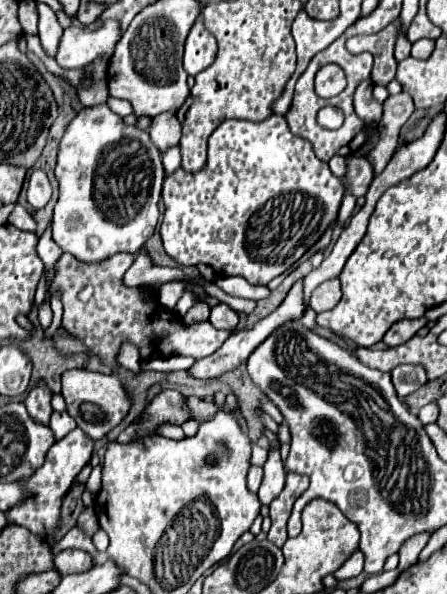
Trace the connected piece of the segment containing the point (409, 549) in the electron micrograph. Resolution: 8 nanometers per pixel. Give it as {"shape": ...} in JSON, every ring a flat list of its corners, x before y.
{"shape":[[417,534,417,536,409,538,409,540,403,544,403,548,399,550,399,558,401,558,401,562,399,562,399,568,397,568,397,570,405,570,405,568,413,566,413,564,417,562,419,552,421,552,423,546,427,544,427,540,429,540,427,534]]}

